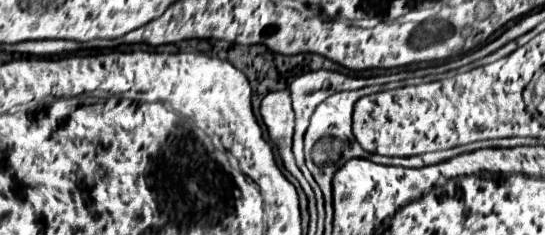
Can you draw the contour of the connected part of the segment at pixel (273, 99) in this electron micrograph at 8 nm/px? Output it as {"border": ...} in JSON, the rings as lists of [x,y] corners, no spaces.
{"border":[[[288,89],[284,91],[274,91],[268,93],[262,99],[260,105],[260,113],[262,113],[262,121],[268,129],[268,137],[270,141],[278,147],[278,153],[284,161],[284,167],[300,181],[304,193],[310,199],[310,207],[314,211],[314,191],[308,185],[308,181],[304,179],[302,171],[296,167],[294,163],[294,155],[292,155],[292,133],[294,133],[294,111],[292,111],[292,103],[290,103],[290,93]]]}

